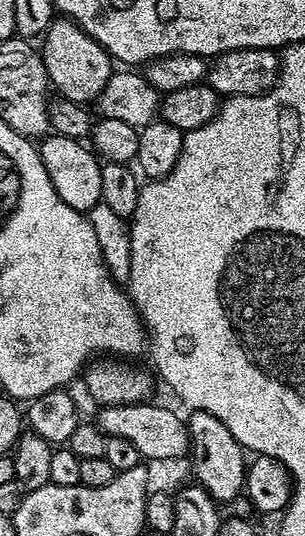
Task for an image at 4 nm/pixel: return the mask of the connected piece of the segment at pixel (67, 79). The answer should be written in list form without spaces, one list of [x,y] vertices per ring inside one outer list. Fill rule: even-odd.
[[[56,17],[42,35],[41,53],[48,83],[53,87],[54,93],[61,98],[68,98],[80,104],[94,103],[101,96],[105,84],[109,84],[109,76],[113,72],[113,59],[93,36],[89,36],[72,22],[69,18]]]

